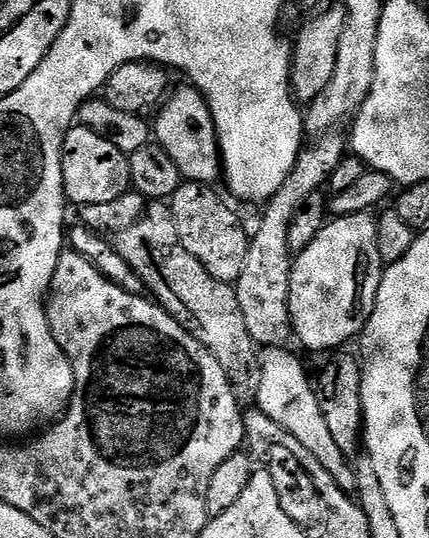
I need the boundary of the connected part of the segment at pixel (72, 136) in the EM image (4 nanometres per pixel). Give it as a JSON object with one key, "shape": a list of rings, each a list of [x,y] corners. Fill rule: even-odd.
{"shape":[[[74,124],[65,134],[61,149],[61,165],[59,181],[63,193],[74,207],[80,208],[87,204],[103,204],[107,200],[115,200],[125,190],[130,189],[129,160],[125,150],[115,148],[103,136],[95,136],[86,126]]]}

